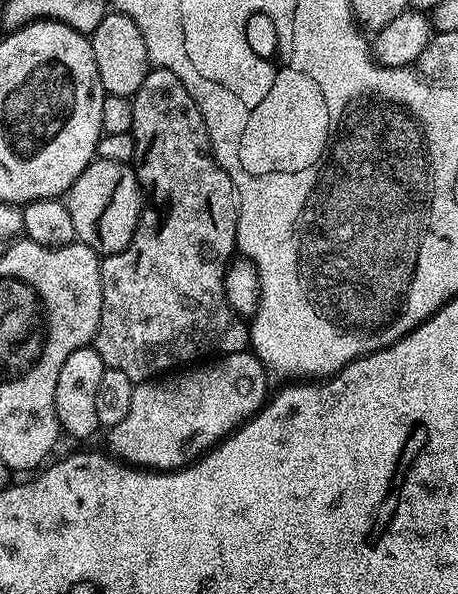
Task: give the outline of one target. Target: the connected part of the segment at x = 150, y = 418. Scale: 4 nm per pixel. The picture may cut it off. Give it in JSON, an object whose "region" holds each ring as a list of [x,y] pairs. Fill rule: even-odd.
{"region":[[[244,349],[237,354],[224,355],[220,360],[190,365],[180,372],[173,372],[156,380],[138,382],[133,388],[131,408],[127,416],[108,431],[108,449],[120,461],[146,470],[181,470],[184,466],[190,466],[206,450],[212,450],[222,438],[248,422],[265,405],[265,374],[267,368],[256,354]]]}

